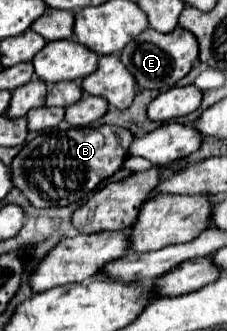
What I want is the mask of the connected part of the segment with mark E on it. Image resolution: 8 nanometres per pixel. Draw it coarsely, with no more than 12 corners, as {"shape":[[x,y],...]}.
{"shape":[[148,28],[120,54],[144,90],[176,86],[198,58],[188,30]]}

